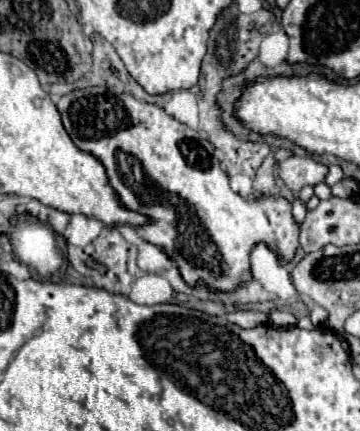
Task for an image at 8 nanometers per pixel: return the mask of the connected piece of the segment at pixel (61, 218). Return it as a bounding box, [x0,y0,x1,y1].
[17,200,69,234]

